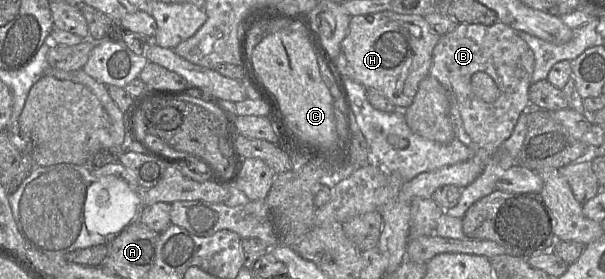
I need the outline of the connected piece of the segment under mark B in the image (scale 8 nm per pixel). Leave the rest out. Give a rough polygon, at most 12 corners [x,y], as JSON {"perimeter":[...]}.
{"perimeter":[[459,23],[429,75],[455,138],[488,161],[530,107],[511,27]]}

